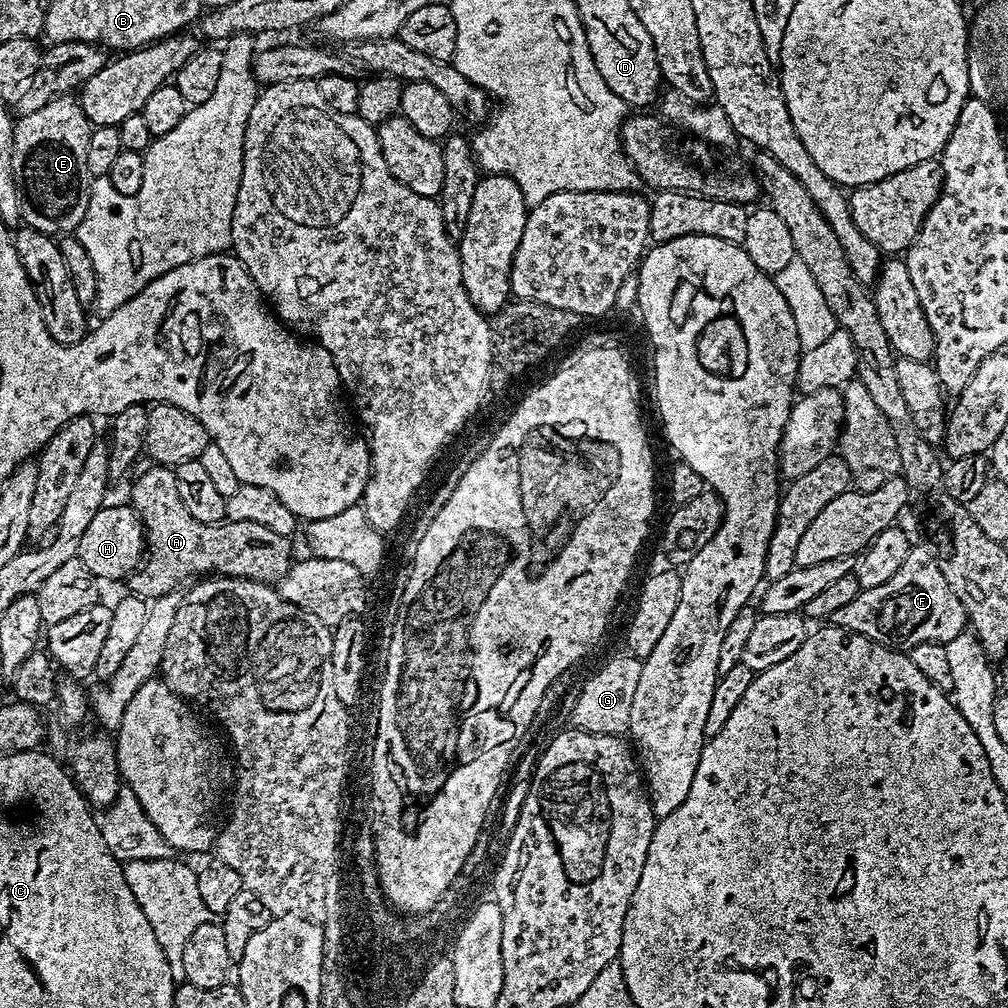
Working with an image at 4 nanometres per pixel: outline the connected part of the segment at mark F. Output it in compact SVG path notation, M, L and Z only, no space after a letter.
M912 547L906 562L882 586L861 588L858 598L834 610L831 623L893 650L907 650L922 642L948 644L958 638L969 627L968 615L954 590L946 586L931 547L923 547Z

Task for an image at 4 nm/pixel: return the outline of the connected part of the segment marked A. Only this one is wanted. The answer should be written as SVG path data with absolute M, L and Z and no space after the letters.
M149 465L134 482L130 490L131 507L140 516L145 532L146 555L143 564L127 577L129 593L149 602L163 594L177 591L182 582L189 583L197 578L210 575L235 576L245 580L256 580L259 584L275 585L294 567L292 556L292 540L282 534L274 534L266 526L258 522L224 520L219 524L208 524L198 521L190 514L190 510L183 505L179 496L178 480L175 469L167 465Z

